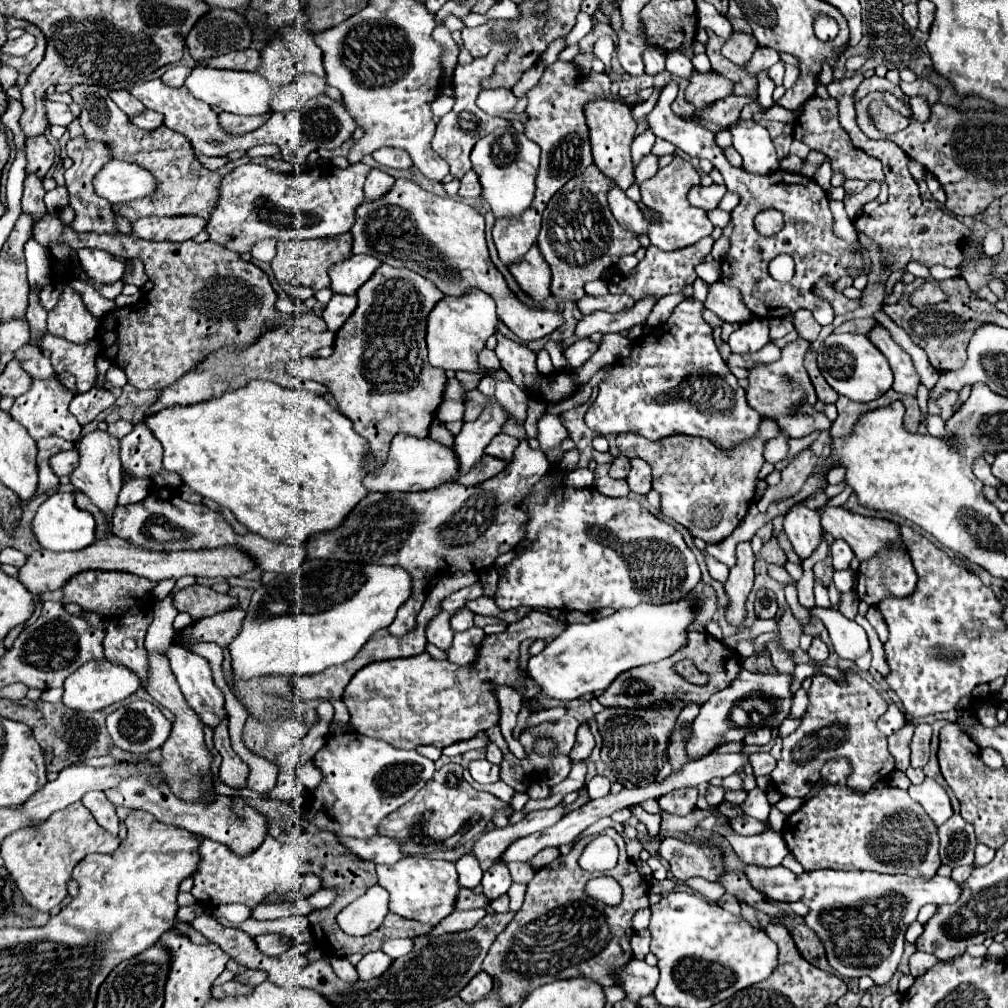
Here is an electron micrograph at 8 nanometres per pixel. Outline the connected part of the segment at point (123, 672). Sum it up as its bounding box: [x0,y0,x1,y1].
[62,658,140,710]

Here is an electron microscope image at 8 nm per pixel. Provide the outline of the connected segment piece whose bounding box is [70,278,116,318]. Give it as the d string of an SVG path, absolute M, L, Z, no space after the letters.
M72 278L70 283L74 290L84 296L86 306L90 308L90 312L94 312L94 316L100 318L100 316L104 316L104 312L110 312L110 310L116 308L114 300L106 300L106 298L102 298L92 286L88 286L88 284L82 282L80 279Z

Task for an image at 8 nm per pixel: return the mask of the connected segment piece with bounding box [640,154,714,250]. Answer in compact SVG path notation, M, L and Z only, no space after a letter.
M674 154L674 160L666 168L660 168L654 178L646 180L640 186L642 204L658 210L662 214L662 224L650 226L650 232L648 232L650 242L654 246L658 246L660 250L678 250L678 248L690 246L690 244L698 242L700 238L712 234L714 226L706 218L706 212L700 208L694 208L686 198L688 190L696 184L700 184L700 176L698 176L696 168L690 162L686 162L684 158L680 158L678 154Z

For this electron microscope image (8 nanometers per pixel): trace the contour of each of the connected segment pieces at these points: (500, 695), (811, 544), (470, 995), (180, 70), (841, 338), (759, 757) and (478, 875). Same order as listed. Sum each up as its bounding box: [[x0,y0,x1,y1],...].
[[492,686,520,738],[784,502,820,560],[458,972,492,1004],[162,64,190,86],[818,334,892,402],[750,752,776,776],[456,852,482,888]]

